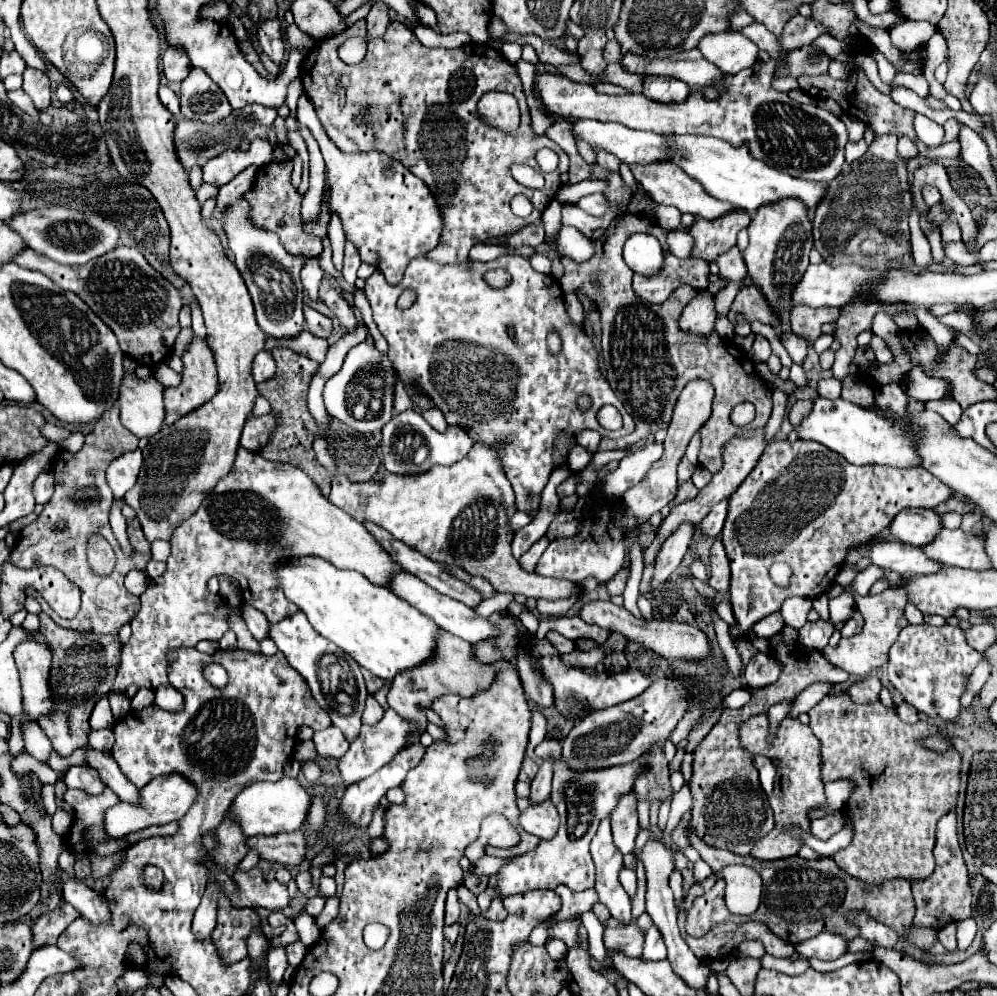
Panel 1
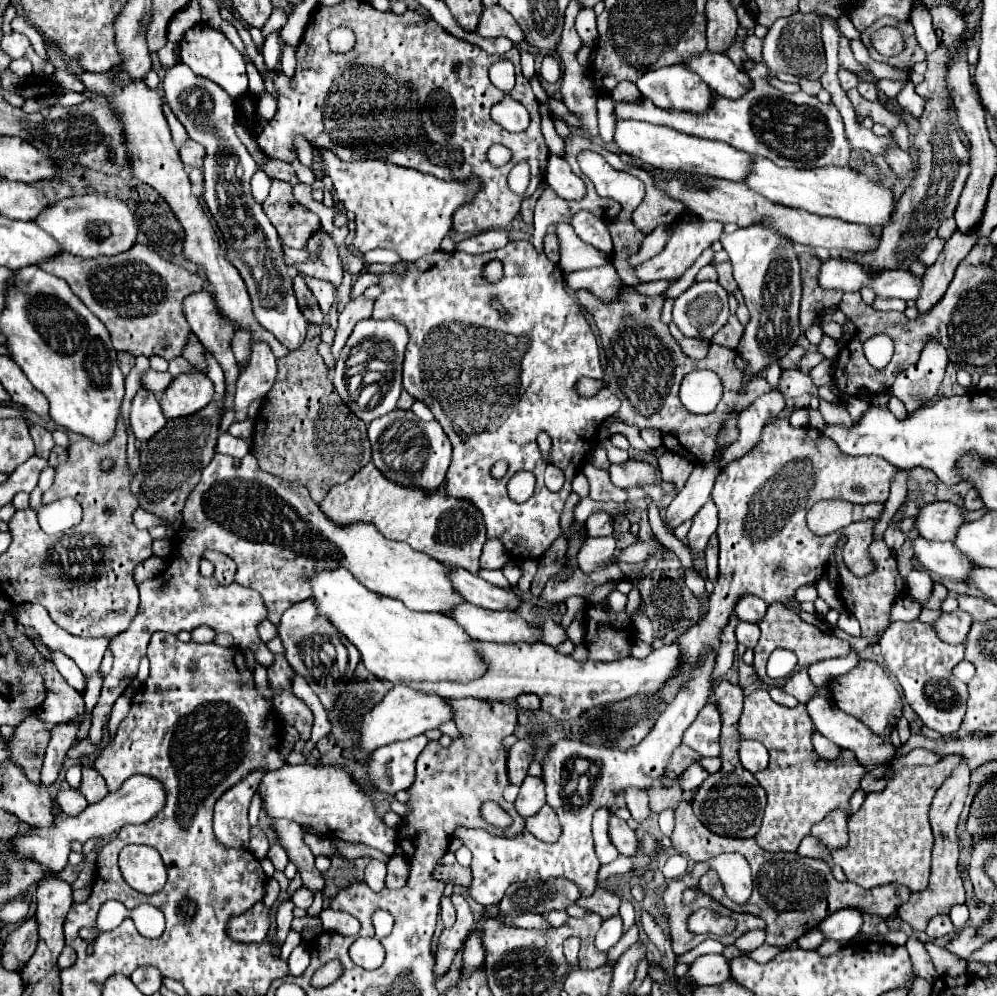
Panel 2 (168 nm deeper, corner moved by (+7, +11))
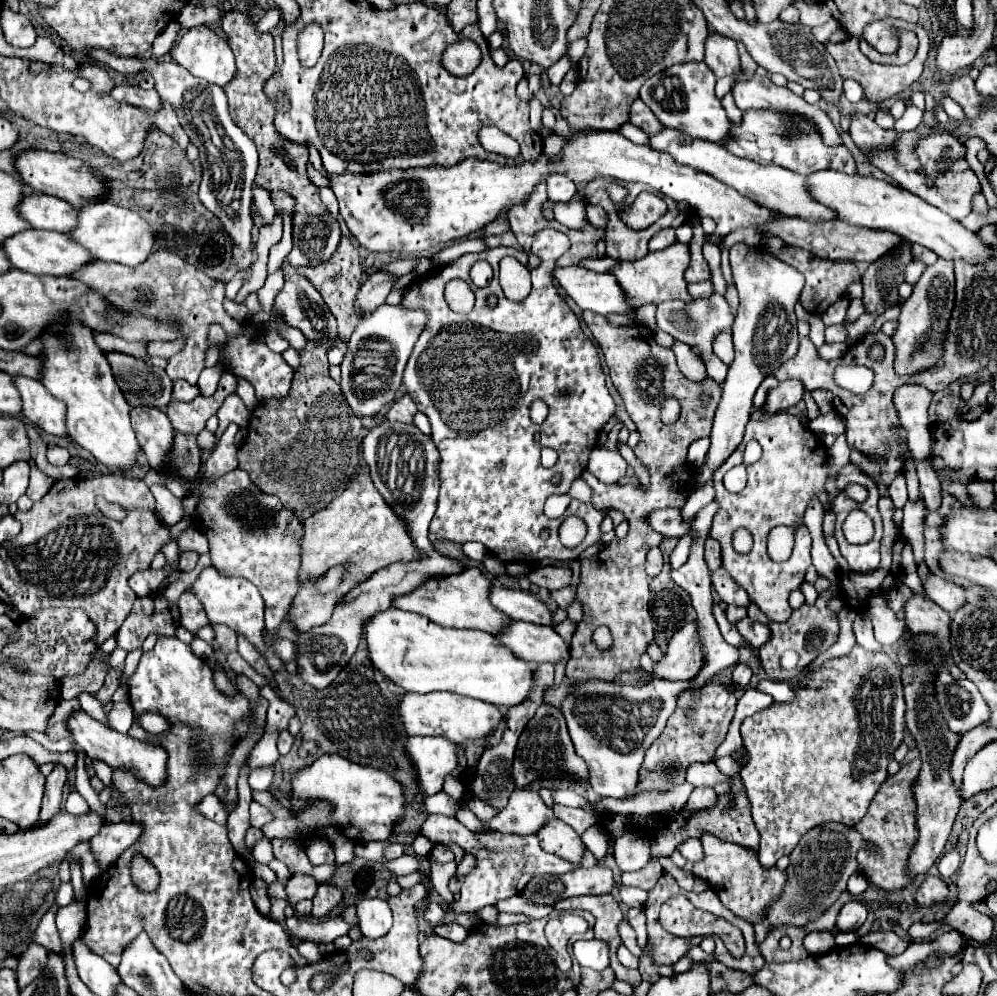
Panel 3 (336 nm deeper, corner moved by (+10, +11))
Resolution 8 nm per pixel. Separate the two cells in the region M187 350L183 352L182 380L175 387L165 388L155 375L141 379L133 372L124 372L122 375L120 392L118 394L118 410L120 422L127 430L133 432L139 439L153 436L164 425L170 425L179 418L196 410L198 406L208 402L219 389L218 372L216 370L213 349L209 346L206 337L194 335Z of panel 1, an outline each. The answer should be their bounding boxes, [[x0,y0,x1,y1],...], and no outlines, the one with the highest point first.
[[164,335,219,425],[117,372,165,439]]

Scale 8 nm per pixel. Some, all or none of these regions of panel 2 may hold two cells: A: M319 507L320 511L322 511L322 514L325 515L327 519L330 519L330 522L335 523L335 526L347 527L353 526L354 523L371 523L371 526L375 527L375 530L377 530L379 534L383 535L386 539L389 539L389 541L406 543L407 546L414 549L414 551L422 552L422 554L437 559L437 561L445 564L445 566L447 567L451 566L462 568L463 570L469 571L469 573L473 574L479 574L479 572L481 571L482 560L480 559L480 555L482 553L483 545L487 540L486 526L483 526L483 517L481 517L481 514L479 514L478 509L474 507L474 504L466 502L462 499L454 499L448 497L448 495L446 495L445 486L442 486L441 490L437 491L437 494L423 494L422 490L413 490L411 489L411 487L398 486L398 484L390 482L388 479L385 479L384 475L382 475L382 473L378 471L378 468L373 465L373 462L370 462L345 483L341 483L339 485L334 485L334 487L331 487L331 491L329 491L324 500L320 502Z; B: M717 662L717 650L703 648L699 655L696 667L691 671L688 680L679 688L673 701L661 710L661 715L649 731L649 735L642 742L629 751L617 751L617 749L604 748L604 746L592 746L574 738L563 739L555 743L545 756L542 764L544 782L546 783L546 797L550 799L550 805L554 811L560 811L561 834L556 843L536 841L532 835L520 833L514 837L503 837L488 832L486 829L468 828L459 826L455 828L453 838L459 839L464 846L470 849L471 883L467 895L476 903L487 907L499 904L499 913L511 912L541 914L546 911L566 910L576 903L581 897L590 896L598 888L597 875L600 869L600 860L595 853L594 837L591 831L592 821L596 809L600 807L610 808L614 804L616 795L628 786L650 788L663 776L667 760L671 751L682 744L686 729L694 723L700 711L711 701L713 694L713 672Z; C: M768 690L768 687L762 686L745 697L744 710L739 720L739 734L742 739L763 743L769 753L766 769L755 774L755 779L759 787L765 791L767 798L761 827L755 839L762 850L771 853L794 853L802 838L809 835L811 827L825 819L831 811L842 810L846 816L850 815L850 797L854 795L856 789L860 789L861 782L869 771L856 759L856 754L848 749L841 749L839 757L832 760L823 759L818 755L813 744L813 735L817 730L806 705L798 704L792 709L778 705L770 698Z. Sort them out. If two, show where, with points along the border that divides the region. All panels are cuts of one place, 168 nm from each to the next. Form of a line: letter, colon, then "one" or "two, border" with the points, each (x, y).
A: one
B: two, border (581, 896), (574, 882), (556, 876), (546, 880), (514, 882), (504, 892), (499, 904)
C: one

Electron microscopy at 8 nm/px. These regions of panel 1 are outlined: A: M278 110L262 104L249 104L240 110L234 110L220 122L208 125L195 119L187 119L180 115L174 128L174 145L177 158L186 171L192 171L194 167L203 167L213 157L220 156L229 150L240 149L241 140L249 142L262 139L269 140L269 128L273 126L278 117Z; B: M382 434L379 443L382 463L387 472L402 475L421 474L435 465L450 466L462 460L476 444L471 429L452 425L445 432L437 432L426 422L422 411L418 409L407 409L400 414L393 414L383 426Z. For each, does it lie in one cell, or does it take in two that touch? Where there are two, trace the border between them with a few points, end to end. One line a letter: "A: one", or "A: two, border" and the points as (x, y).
A: one
B: one

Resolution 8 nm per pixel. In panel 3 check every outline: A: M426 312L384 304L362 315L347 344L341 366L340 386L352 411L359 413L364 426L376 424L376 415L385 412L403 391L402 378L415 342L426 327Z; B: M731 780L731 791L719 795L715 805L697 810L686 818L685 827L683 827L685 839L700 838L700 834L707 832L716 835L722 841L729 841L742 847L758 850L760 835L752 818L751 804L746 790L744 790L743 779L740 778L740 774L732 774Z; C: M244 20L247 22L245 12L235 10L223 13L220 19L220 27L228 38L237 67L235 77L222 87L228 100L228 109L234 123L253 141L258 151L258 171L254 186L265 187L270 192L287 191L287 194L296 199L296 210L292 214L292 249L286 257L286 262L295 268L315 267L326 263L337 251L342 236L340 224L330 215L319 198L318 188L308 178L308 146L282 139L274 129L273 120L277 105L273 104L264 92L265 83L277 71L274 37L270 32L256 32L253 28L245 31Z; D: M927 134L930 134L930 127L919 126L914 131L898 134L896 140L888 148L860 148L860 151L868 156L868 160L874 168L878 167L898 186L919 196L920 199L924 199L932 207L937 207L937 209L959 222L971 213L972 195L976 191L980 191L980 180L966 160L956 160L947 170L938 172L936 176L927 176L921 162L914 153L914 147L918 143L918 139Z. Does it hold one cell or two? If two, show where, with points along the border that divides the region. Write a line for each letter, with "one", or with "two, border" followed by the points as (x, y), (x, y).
A: one
B: one
C: one
D: one

